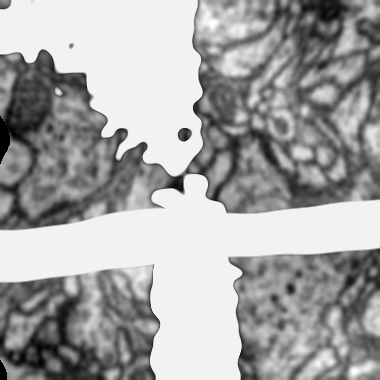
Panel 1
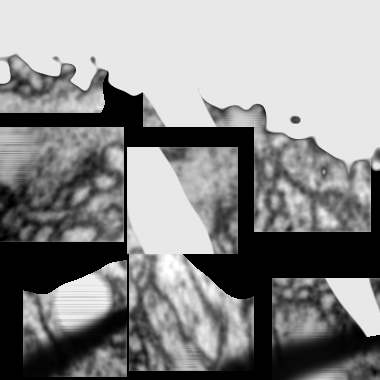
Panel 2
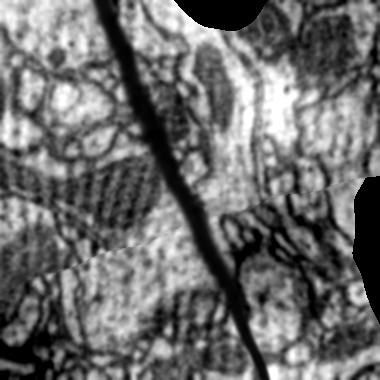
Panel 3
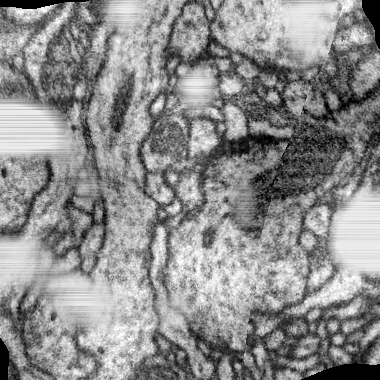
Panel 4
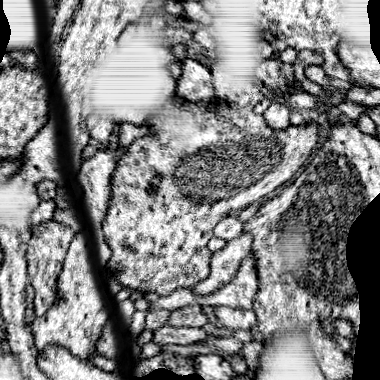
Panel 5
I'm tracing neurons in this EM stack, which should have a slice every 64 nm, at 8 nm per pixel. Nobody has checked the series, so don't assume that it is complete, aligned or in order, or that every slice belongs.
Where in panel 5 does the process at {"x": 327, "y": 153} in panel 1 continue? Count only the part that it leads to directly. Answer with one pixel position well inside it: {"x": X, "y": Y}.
{"x": 279, "y": 117}

